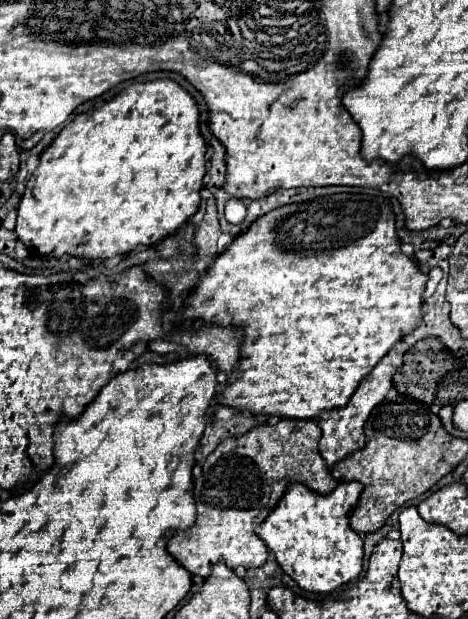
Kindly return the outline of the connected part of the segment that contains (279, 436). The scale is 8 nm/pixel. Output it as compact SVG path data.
M281 419L275 425L257 425L249 429L241 437L231 437L225 439L223 443L217 445L217 449L207 457L207 461L201 467L201 475L195 479L195 503L197 503L197 521L191 529L187 531L177 531L169 543L167 549L169 553L193 575L199 577L209 577L211 567L217 561L225 561L227 567L235 569L239 565L243 567L261 567L267 557L269 549L267 545L257 537L255 527L265 521L265 517L277 507L279 499L285 495L289 485L303 483L309 487L313 493L327 495L337 487L337 481L331 477L329 469L325 467L325 461L321 461L319 455L319 437L321 429L317 421L307 419Z

